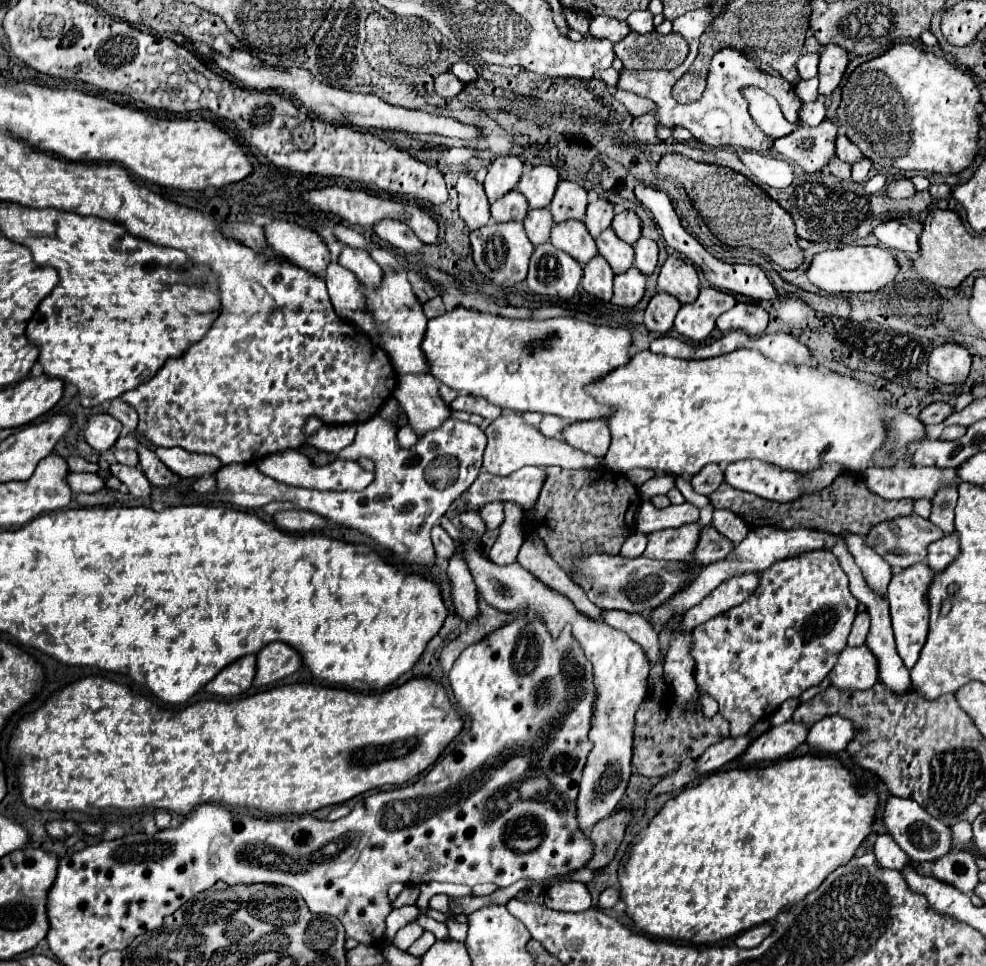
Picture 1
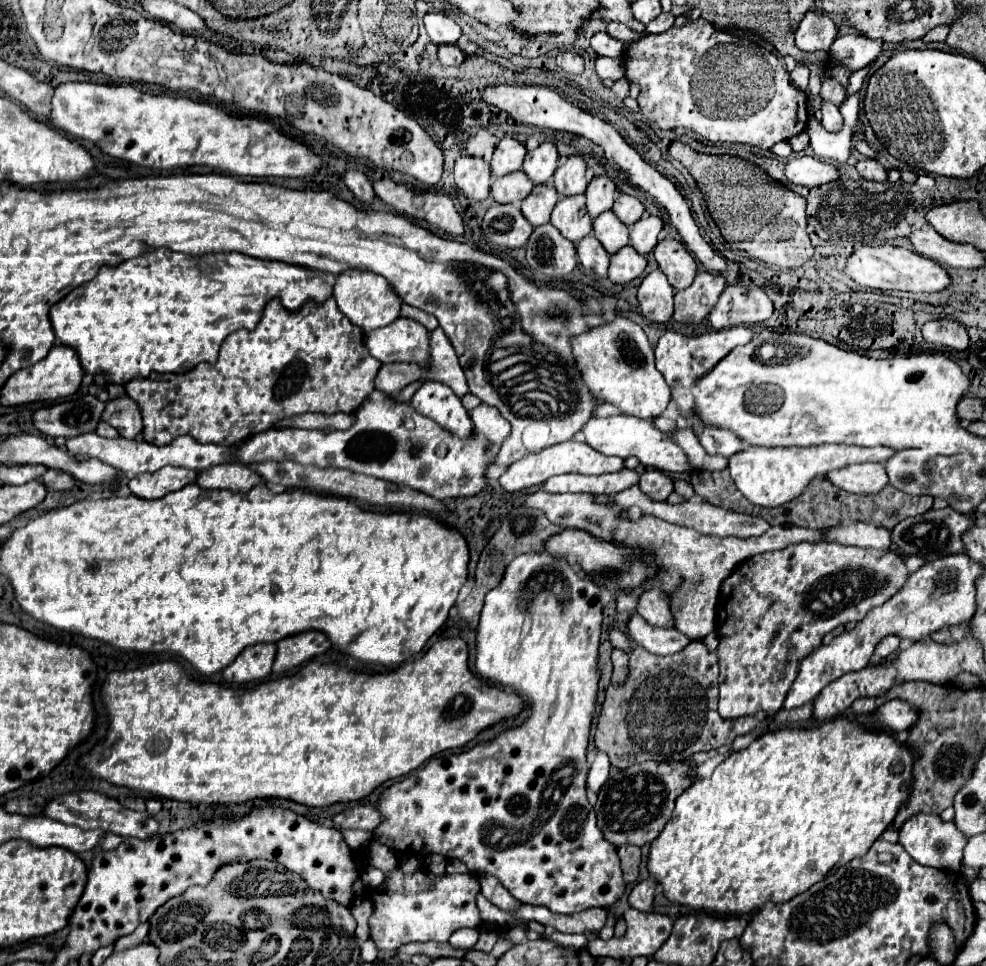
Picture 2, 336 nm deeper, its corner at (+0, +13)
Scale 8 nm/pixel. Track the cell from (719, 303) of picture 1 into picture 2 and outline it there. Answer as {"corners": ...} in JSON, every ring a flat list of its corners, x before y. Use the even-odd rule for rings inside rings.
{"corners":[[700,270,692,286,674,294,674,320,680,324,700,324,710,314,724,288,726,280,722,274]]}

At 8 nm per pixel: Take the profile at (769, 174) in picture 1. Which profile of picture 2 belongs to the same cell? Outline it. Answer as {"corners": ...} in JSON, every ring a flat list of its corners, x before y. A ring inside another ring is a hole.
{"corners":[[800,156,786,162,786,176,792,184,800,184,808,188,840,180,840,172,834,164,830,162,826,164,812,156]]}

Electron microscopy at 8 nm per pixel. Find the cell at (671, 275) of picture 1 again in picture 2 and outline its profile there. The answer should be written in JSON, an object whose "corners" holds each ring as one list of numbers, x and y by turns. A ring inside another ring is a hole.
{"corners":[[674,238,658,242,654,248,654,258,674,290,684,290,692,284,696,276,696,260,682,242]]}

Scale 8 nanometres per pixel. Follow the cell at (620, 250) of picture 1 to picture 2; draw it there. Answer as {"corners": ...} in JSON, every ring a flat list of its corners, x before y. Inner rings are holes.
{"corners":[[612,210,602,212,594,218,594,234,608,254,616,254,620,248,630,244,628,226,622,224]]}

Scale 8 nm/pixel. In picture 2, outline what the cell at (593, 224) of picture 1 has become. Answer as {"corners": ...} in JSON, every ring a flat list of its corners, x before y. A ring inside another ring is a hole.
{"corners":[[596,176,586,190,586,198,588,198,588,214,592,218,596,218,598,214,606,212,612,208,614,200,616,200,616,184,614,180,610,180,608,176]]}

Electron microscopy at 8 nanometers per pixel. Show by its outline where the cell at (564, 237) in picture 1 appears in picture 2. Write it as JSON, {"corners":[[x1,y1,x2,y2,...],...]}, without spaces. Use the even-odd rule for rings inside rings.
{"corners":[[580,194,580,196,560,198,552,210,550,222,570,242,576,244,576,240,582,240,586,234,592,232,592,218,588,216,588,210,586,210,586,196]]}

